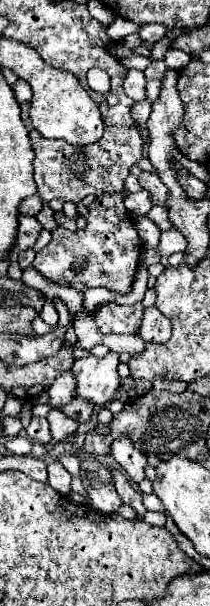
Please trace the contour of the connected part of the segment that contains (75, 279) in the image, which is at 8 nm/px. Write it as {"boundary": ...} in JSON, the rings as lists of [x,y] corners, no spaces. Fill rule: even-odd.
{"boundary":[[[125,191],[121,193],[105,193],[97,197],[89,205],[89,213],[85,215],[87,227],[69,231],[57,227],[51,231],[51,241],[43,249],[37,251],[33,267],[41,271],[41,275],[57,285],[73,287],[75,291],[83,293],[91,287],[105,287],[115,293],[129,293],[135,271],[139,267],[141,257],[141,239],[133,227],[133,219],[127,213],[125,205]]]}

